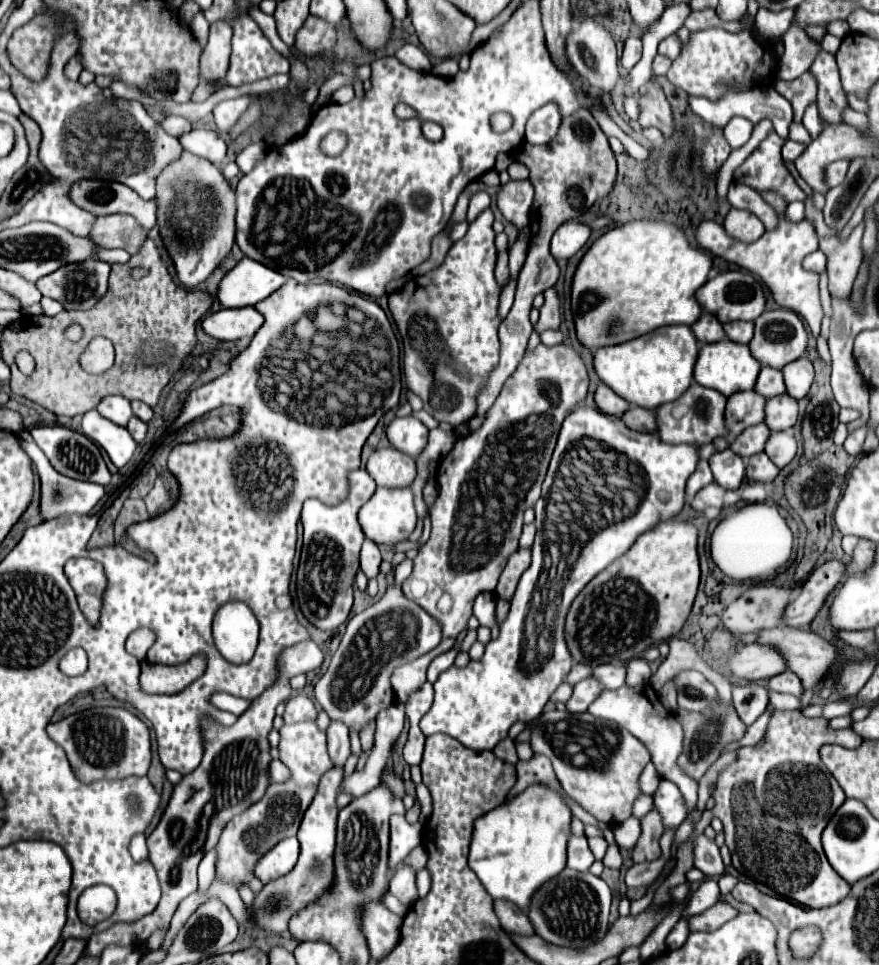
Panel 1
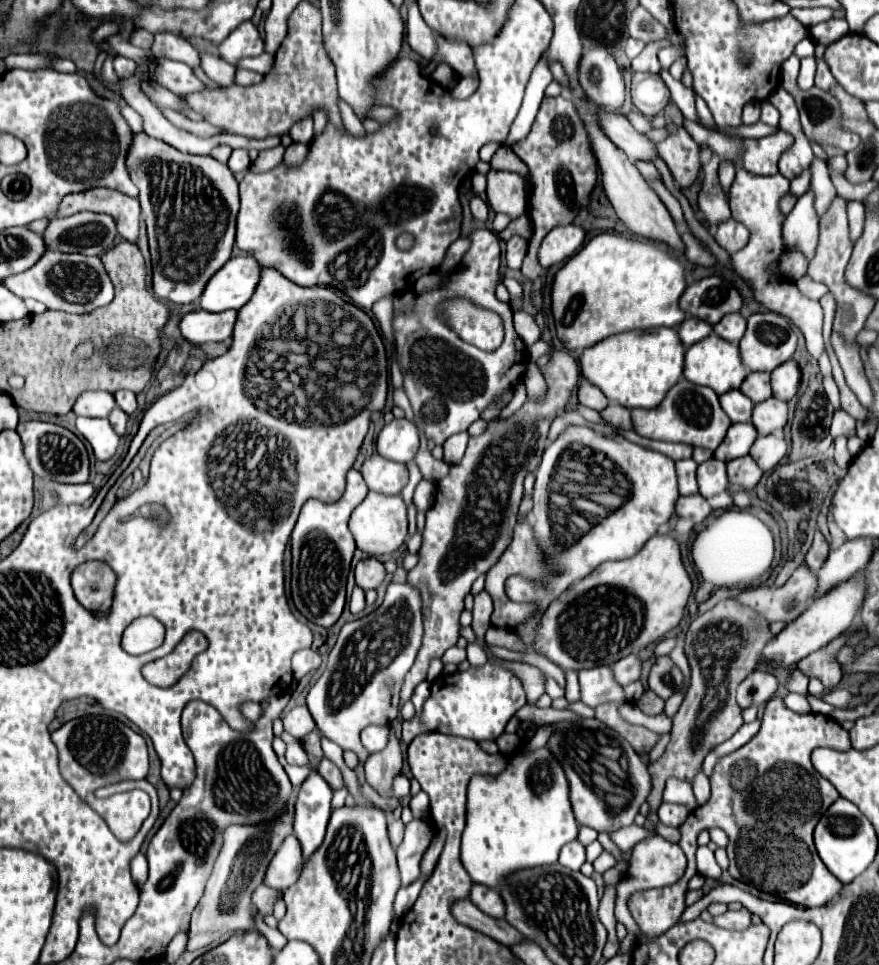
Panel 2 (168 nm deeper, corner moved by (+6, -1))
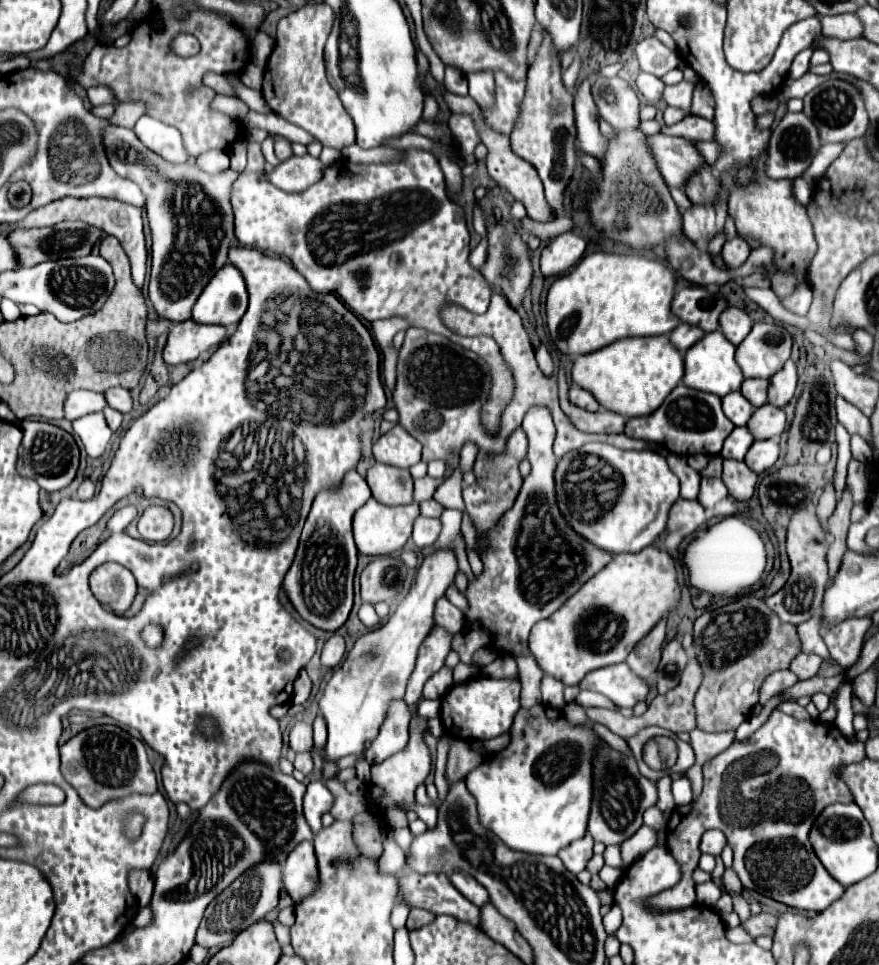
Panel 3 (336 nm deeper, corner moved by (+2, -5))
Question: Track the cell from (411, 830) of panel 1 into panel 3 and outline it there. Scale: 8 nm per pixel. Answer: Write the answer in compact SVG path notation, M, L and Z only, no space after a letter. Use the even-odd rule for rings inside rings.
M404 700L400 704L392 704L392 712L388 714L388 720L382 724L380 734L372 742L372 746L366 750L366 760L370 764L380 764L382 760L394 756L396 752L404 750L404 744L408 744L408 730L410 730L410 712Z

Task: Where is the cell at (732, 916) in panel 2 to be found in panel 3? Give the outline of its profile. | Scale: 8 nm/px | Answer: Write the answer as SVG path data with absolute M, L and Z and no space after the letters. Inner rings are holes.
M760 912L758 916L750 916L746 922L740 924L752 938L756 936L762 936L762 934L768 934L772 936L772 928L776 926L776 916L774 914L766 914L766 912Z

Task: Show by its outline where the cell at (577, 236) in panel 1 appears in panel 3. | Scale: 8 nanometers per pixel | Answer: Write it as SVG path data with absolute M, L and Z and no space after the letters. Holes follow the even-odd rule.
M560 234L542 250L540 270L544 276L556 276L576 266L586 250L586 242L576 234Z

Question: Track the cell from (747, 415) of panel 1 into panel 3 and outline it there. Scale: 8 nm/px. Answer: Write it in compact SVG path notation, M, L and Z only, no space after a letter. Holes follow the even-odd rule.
M730 392L728 396L724 396L722 408L724 414L734 422L734 426L746 426L754 412L754 406L742 396L742 392Z

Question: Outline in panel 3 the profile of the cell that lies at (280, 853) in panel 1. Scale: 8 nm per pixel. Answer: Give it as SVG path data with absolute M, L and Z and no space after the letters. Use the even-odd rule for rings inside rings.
M300 842L282 864L282 884L286 892L292 896L292 900L300 900L300 896L306 896L312 892L312 884L316 884L316 856L312 852L312 842Z

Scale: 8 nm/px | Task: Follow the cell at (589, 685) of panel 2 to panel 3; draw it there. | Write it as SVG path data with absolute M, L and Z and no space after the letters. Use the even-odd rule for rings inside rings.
M622 662L596 672L588 672L580 682L580 688L598 692L610 698L616 706L634 708L636 702L644 700L648 694L648 682L636 678L632 670Z

